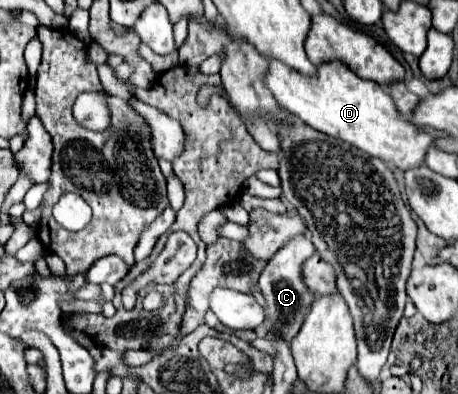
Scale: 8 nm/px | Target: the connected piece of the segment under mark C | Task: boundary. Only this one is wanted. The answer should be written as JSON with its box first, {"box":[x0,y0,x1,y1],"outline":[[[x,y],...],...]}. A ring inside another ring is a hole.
{"box":[260,235,316,339],"outline":[[[304,235],[300,239],[292,239],[292,243],[288,243],[288,247],[282,247],[266,265],[266,269],[260,275],[260,291],[264,295],[266,301],[266,309],[268,309],[268,325],[270,325],[270,333],[280,337],[280,339],[294,339],[296,333],[300,331],[306,313],[310,311],[316,293],[308,291],[304,279],[302,279],[302,263],[314,255],[314,245],[310,239],[306,239]]]}

